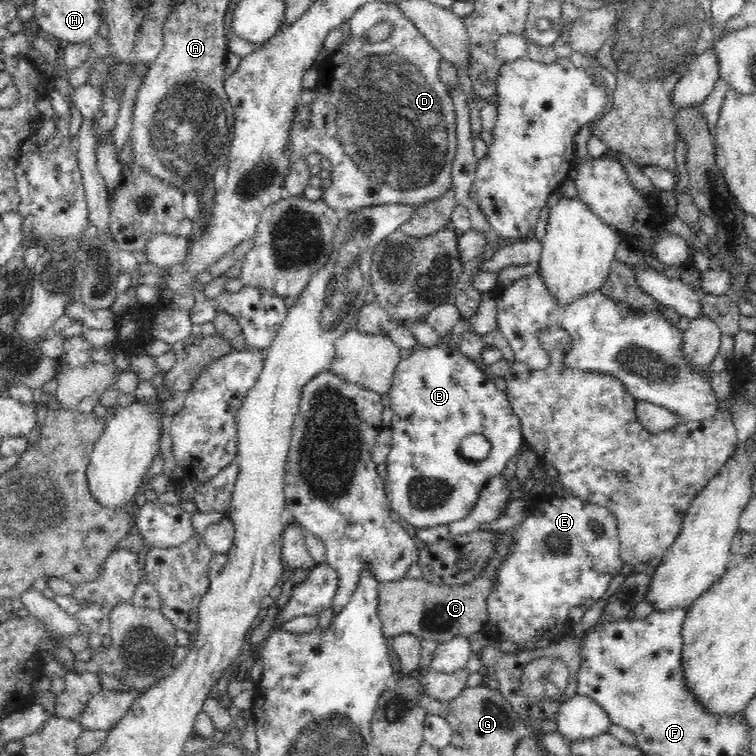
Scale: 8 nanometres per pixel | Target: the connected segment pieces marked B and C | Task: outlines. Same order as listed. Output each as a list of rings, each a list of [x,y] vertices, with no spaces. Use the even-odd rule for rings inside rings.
[[[456,346],[446,347],[428,347],[420,350],[415,349],[407,358],[402,359],[395,368],[393,379],[391,382],[389,395],[391,398],[391,409],[393,410],[392,425],[389,427],[392,430],[392,448],[387,456],[387,472],[384,478],[386,498],[389,502],[389,507],[394,512],[401,516],[402,522],[406,522],[413,526],[415,530],[427,529],[438,525],[447,525],[449,522],[459,521],[464,518],[476,504],[479,497],[479,492],[487,484],[488,480],[499,476],[501,472],[506,470],[508,462],[512,460],[512,456],[516,454],[520,447],[525,443],[522,435],[520,419],[512,410],[512,405],[507,399],[506,393],[498,389],[492,380],[488,379],[486,374],[476,366],[474,361],[470,360]],[[470,434],[482,434],[491,444],[491,449],[484,460],[474,461],[464,458],[460,452],[460,442]]]
[[[501,530],[496,532],[497,542],[485,570],[469,583],[447,587],[408,577],[379,583],[378,616],[384,625],[384,637],[388,639],[410,634],[438,644],[460,636],[469,638],[479,632],[487,622],[487,598],[497,583],[495,574],[502,562],[499,545],[504,542],[506,534]]]

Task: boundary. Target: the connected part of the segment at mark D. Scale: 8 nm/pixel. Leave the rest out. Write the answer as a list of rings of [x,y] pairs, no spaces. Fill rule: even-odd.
[[[370,1],[360,6],[360,8],[351,16],[349,20],[350,38],[343,40],[343,43],[338,47],[333,54],[329,54],[328,58],[321,64],[317,65],[319,70],[319,79],[315,86],[316,98],[310,105],[311,116],[308,124],[300,123],[298,117],[293,118],[291,129],[289,130],[288,146],[286,146],[286,153],[290,157],[292,163],[301,159],[306,159],[315,153],[322,158],[327,158],[332,163],[332,185],[328,188],[323,196],[325,202],[332,209],[339,213],[356,212],[368,206],[386,206],[392,204],[402,204],[410,206],[422,206],[425,202],[439,199],[454,188],[452,179],[452,163],[456,156],[458,148],[458,138],[456,136],[456,113],[454,113],[454,104],[449,95],[447,86],[440,81],[438,75],[438,66],[442,62],[442,54],[436,49],[434,45],[419,32],[416,25],[408,20],[403,12],[394,3],[383,3],[380,1]],[[388,20],[393,24],[393,31],[386,40],[379,42],[370,42],[366,39],[368,30],[372,30],[373,26]]]

